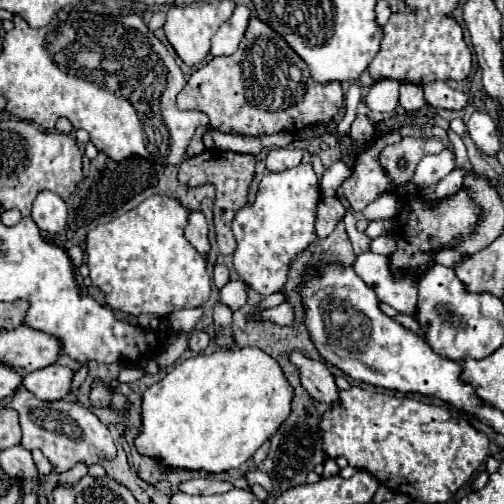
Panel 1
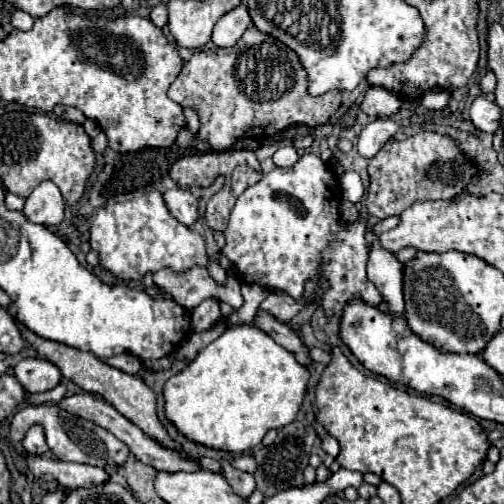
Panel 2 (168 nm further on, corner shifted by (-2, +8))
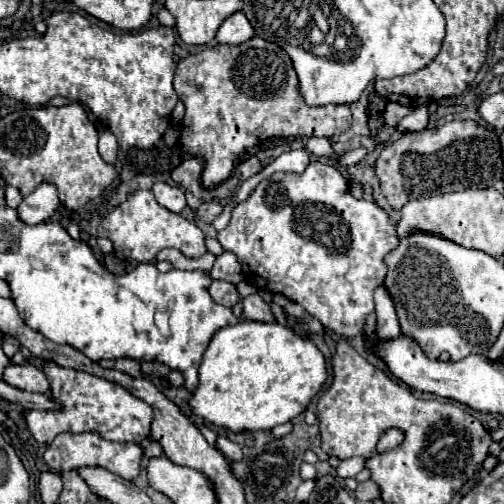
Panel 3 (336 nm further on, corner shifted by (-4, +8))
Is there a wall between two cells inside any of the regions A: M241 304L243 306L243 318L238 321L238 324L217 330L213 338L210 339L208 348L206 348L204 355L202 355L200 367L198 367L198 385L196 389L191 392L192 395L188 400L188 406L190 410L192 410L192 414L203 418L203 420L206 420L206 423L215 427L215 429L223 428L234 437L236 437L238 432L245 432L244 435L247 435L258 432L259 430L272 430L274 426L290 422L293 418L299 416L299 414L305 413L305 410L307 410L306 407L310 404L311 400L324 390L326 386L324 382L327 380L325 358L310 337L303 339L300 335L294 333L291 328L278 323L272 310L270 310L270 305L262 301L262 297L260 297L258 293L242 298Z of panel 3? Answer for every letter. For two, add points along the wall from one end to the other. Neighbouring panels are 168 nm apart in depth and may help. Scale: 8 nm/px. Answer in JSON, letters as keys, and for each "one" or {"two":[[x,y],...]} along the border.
{"A":{"two":[[242,318],[264,321],[266,323],[276,322]]}}

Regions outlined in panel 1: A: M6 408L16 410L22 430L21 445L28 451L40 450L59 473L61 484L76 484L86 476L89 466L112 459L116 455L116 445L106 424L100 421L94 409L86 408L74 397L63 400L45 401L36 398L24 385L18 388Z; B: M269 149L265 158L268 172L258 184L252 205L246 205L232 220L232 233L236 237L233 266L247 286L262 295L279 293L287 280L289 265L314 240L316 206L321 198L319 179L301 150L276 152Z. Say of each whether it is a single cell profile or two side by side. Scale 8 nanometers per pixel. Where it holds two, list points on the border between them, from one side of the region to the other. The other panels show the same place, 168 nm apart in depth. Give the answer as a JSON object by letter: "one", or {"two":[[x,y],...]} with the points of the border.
{"A":{"two":[[88,466],[83,461],[78,461],[59,473]]},"B":{"two":[[301,163],[280,171],[268,171]]}}

